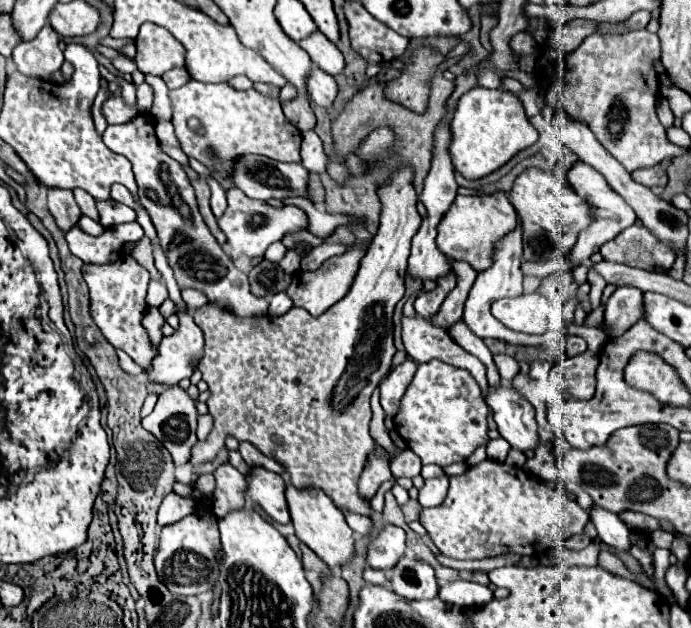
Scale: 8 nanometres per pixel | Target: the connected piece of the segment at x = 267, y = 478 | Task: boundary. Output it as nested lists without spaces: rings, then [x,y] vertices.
[[[253,468],[253,472],[247,476],[249,490],[247,498],[255,504],[259,504],[275,522],[279,524],[289,524],[289,510],[287,510],[287,500],[285,500],[285,480],[269,472],[265,468]]]

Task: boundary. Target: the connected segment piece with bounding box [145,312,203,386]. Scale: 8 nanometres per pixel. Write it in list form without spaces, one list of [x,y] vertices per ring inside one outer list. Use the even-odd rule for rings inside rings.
[[[177,312],[179,330],[159,344],[159,354],[153,358],[151,368],[145,372],[145,380],[151,384],[173,386],[183,378],[189,378],[195,370],[193,362],[203,354],[203,332],[195,324],[189,312]]]

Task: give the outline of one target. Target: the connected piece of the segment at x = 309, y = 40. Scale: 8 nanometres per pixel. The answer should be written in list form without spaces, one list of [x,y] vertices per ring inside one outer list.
[[[315,30],[311,36],[303,38],[299,46],[309,54],[311,62],[325,70],[327,74],[339,74],[345,66],[345,60],[335,44],[331,44],[319,30]]]

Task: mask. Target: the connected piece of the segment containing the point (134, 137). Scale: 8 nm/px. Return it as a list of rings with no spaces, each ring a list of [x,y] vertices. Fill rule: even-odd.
[[[137,116],[135,120],[129,120],[127,124],[119,126],[107,126],[103,134],[103,142],[117,154],[123,154],[131,166],[133,174],[139,186],[139,200],[141,206],[149,212],[151,220],[155,222],[161,248],[165,250],[169,258],[169,266],[175,272],[175,280],[179,288],[195,288],[207,294],[209,302],[219,304],[221,308],[229,308],[229,312],[237,316],[267,316],[269,302],[263,298],[257,298],[249,292],[247,274],[235,268],[231,258],[223,252],[223,248],[217,244],[213,234],[209,232],[207,224],[203,222],[195,192],[189,186],[187,174],[181,170],[181,166],[163,154],[159,148],[159,140],[155,136],[155,122],[151,116]]]

